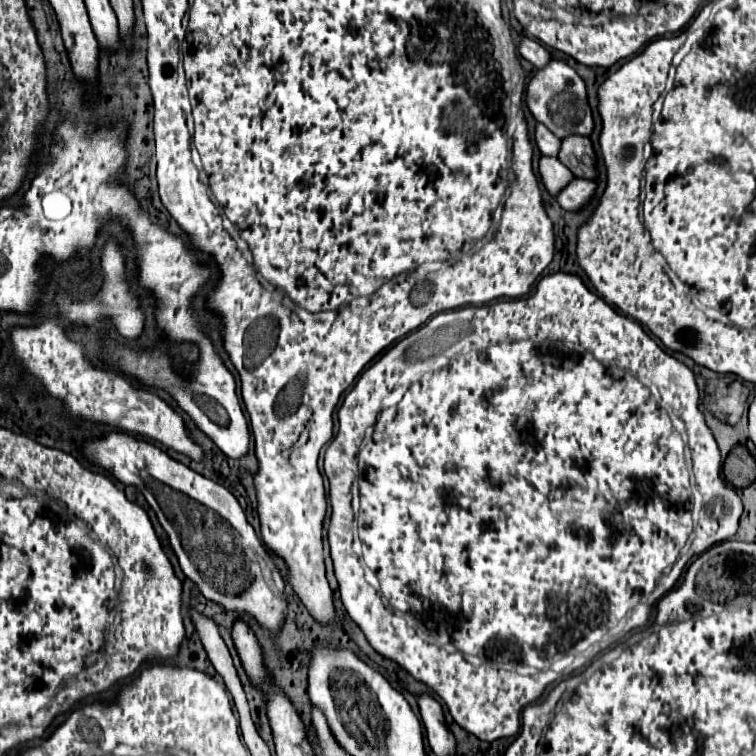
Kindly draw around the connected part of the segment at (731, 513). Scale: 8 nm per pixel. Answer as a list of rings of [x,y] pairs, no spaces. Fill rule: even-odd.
[[[553,273],[543,277],[537,283],[533,295],[529,297],[507,299],[507,301],[487,303],[479,307],[471,305],[471,307],[435,315],[421,329],[417,329],[415,333],[411,333],[409,337],[393,345],[377,363],[373,363],[359,377],[355,387],[345,395],[337,417],[339,417],[339,431],[325,451],[325,475],[329,479],[329,503],[333,509],[331,523],[329,523],[329,545],[331,545],[331,559],[335,565],[335,577],[339,581],[341,601],[347,613],[351,615],[351,619],[365,633],[371,647],[383,657],[399,663],[417,681],[423,681],[425,685],[429,685],[445,701],[455,723],[481,741],[495,741],[501,737],[515,735],[519,729],[521,709],[527,703],[533,703],[549,683],[573,674],[573,671],[590,664],[600,652],[621,642],[630,631],[643,628],[651,610],[659,600],[657,597],[661,597],[663,593],[675,587],[687,561],[693,555],[701,555],[715,543],[731,539],[733,533],[737,531],[737,523],[743,513],[739,495],[735,493],[733,487],[725,483],[725,479],[721,479],[721,453],[717,449],[717,443],[709,427],[705,425],[703,413],[699,411],[699,391],[697,391],[693,371],[681,361],[677,361],[675,357],[667,355],[643,331],[643,327],[637,321],[617,313],[599,295],[591,293],[579,277],[567,275],[567,273]],[[411,383],[417,385],[417,391],[407,389],[401,403],[383,410],[382,413],[379,411],[380,417],[377,417],[377,409],[383,409],[381,407],[383,397],[387,397],[399,385],[411,385]],[[369,427],[375,427],[375,435],[369,441],[371,445],[365,445],[365,449],[361,449],[361,443],[365,439],[365,429]],[[360,472],[359,491],[352,494],[352,487],[358,480]],[[693,473],[695,473],[697,489],[703,495],[703,507],[698,507],[697,491],[696,498],[692,494],[695,490]],[[359,519],[362,527],[355,524]],[[667,567],[671,567],[671,573],[663,575]],[[407,611],[420,620],[421,625],[417,628],[417,632],[426,632],[422,619],[429,619],[429,629],[443,627],[447,635],[451,637],[451,643],[455,645],[457,651],[447,653],[445,649],[439,649],[437,645],[423,641],[415,633],[415,629],[407,625],[405,617],[400,615]],[[523,619],[587,619],[587,623],[569,623],[569,621],[523,623]],[[557,635],[559,635],[559,643],[569,643],[569,647],[559,647],[557,651],[553,643],[545,643],[545,639],[557,643]]]

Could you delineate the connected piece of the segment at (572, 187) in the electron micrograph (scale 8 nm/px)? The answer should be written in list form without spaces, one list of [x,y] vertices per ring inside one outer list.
[[[575,177],[555,195],[555,201],[567,211],[575,211],[575,209],[579,209],[581,205],[585,205],[589,201],[595,187],[597,187],[595,181]]]

